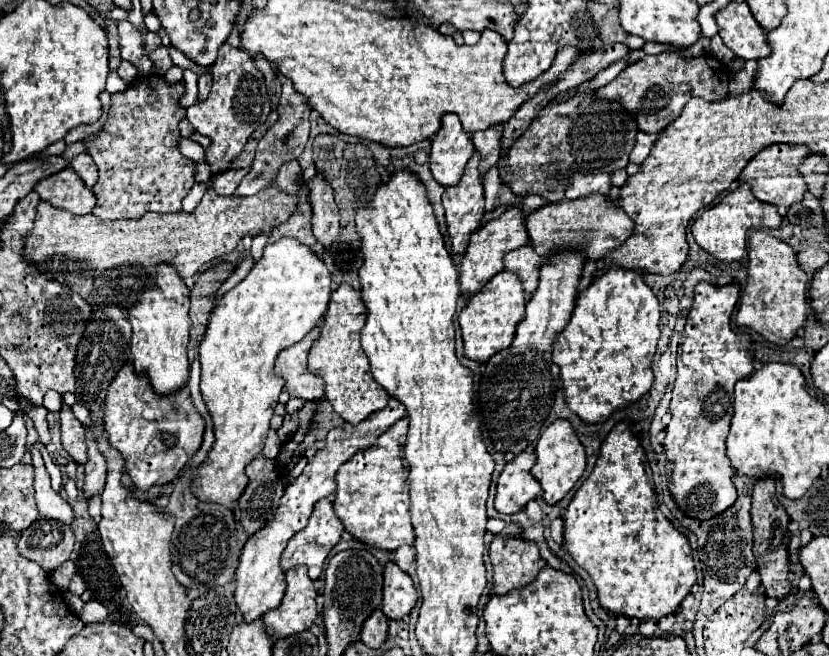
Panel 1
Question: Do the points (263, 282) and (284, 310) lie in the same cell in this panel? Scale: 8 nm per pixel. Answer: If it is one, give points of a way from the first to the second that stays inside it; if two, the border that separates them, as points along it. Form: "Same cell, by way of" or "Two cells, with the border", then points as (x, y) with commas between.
Same cell, by way of (271, 298)

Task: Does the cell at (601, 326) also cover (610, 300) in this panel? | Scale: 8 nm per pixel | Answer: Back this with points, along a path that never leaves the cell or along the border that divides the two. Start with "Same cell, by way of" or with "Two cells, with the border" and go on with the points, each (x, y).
Same cell, by way of (607, 323)

